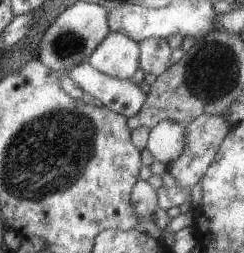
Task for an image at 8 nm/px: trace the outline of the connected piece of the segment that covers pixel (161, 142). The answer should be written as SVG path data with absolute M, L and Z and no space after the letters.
M177 121L158 122L148 136L147 150L165 165L177 160L185 148L185 127L187 124Z

